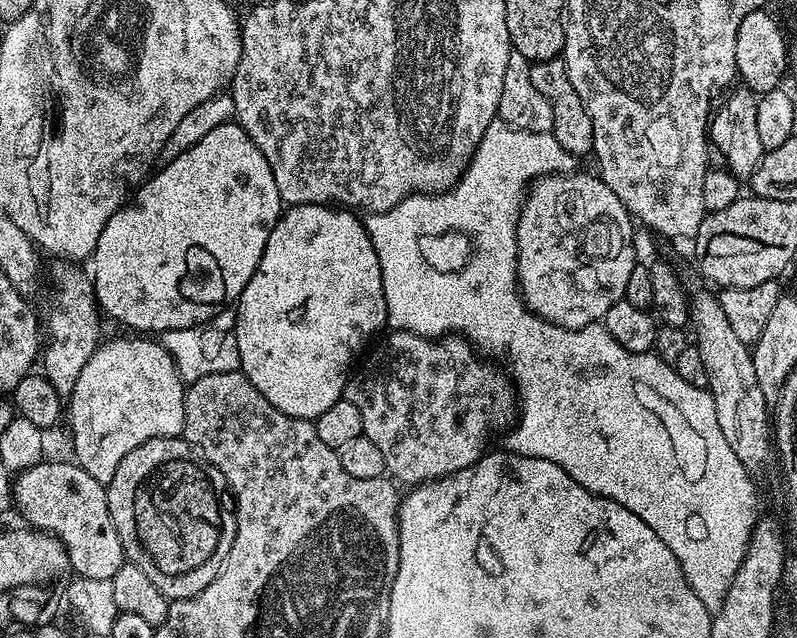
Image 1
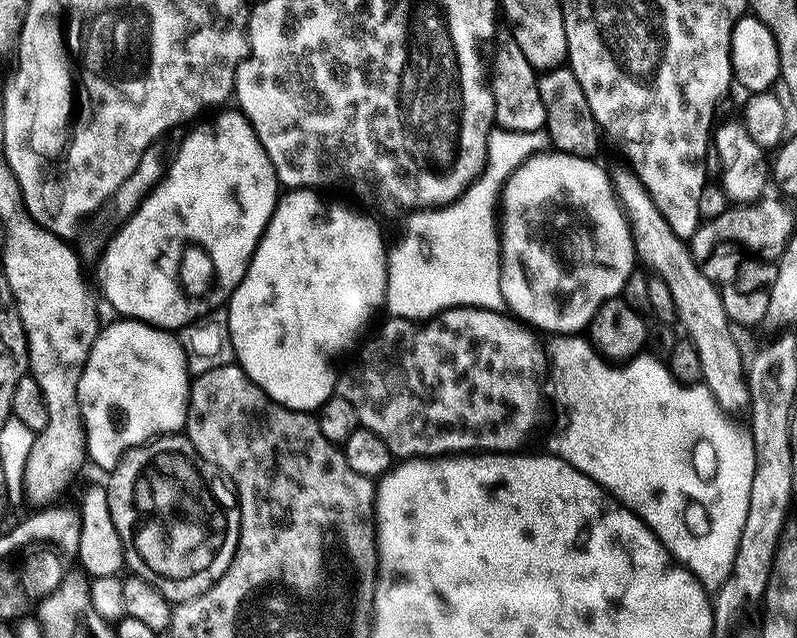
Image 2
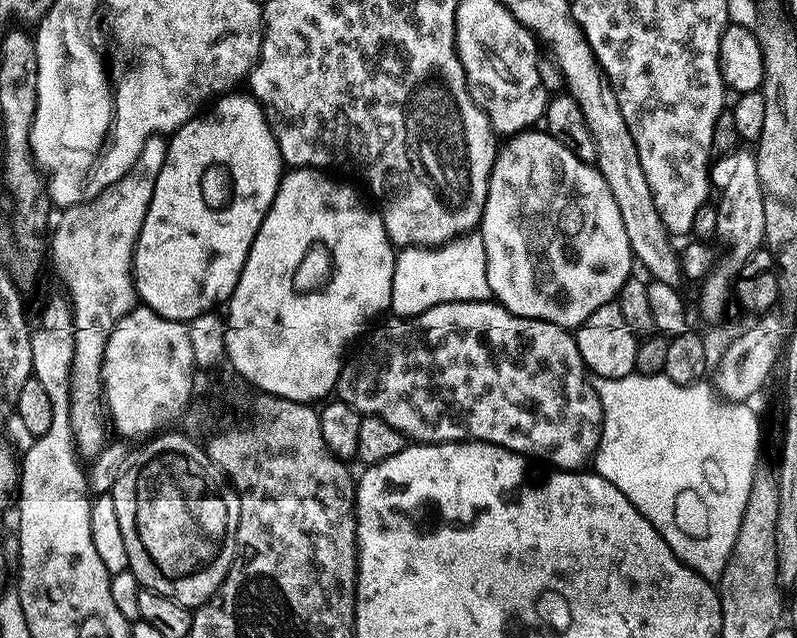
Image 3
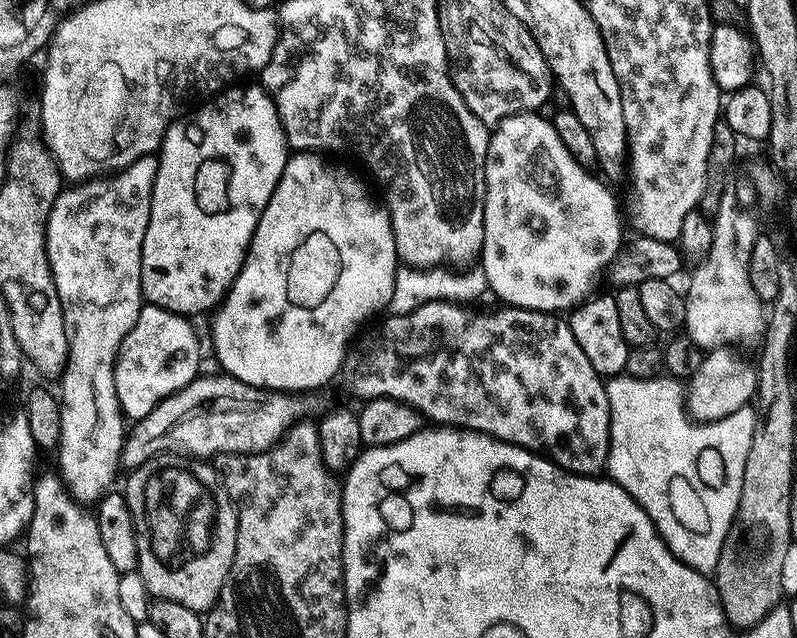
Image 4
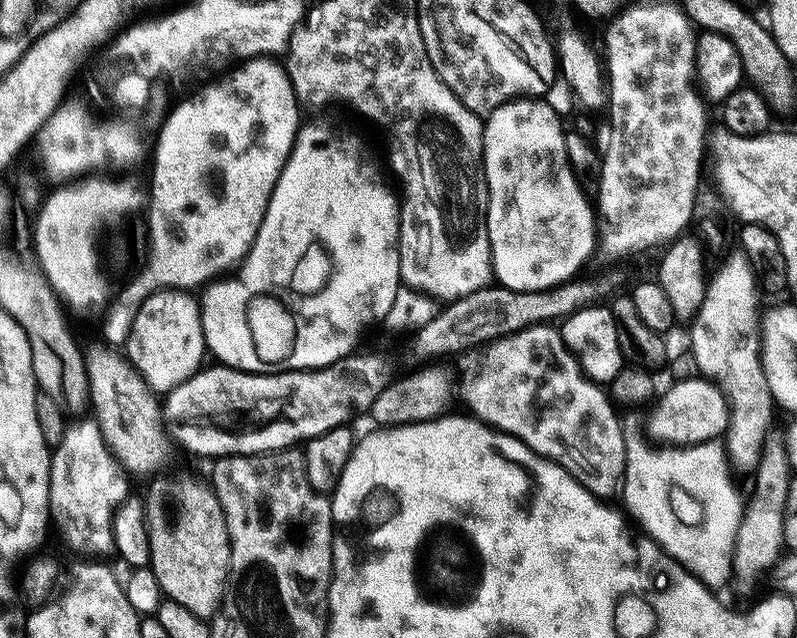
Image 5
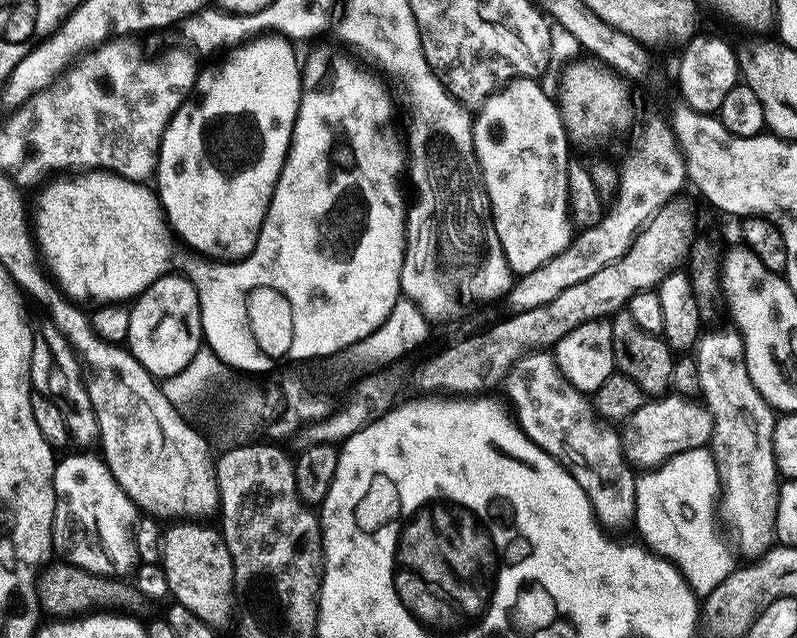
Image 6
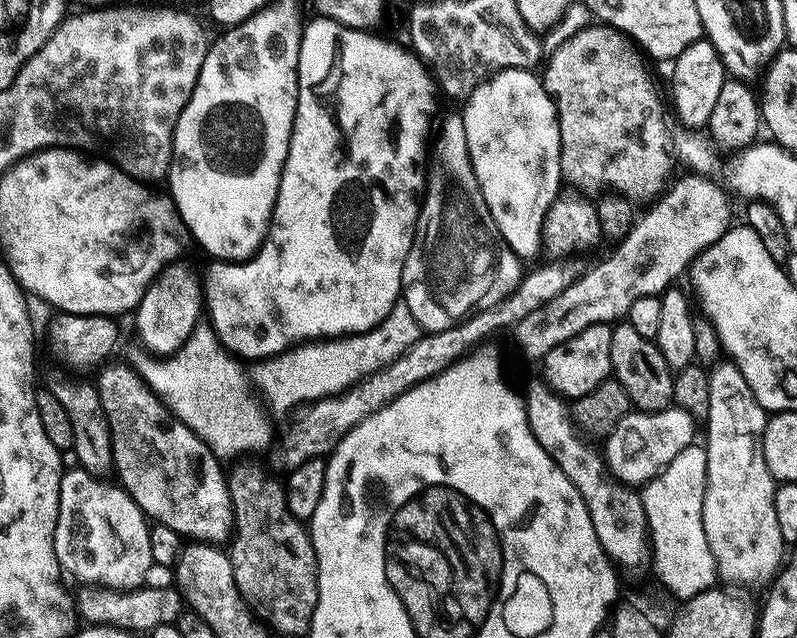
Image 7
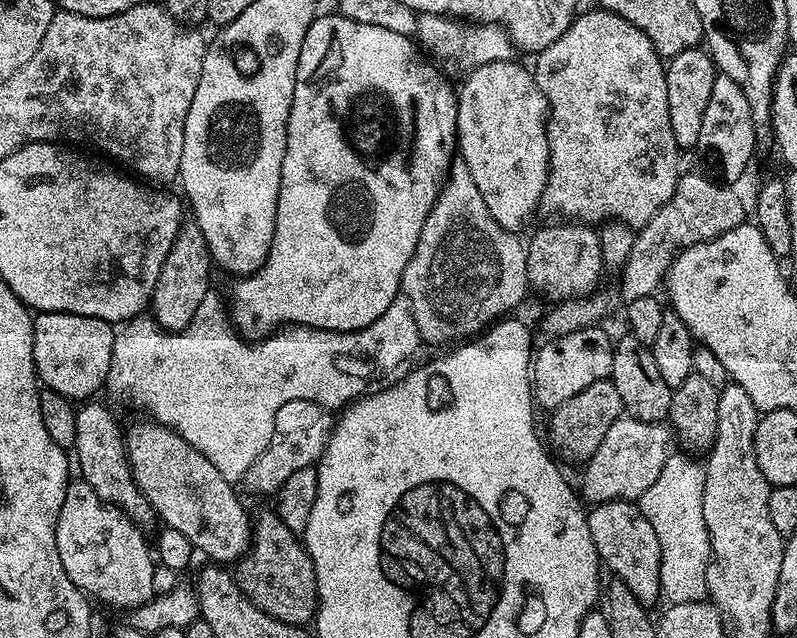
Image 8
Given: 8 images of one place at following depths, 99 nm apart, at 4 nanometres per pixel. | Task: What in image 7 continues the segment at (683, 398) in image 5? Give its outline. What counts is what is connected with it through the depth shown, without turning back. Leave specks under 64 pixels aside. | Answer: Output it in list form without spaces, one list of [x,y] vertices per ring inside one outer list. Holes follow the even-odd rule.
[[[671,407],[661,412],[642,412],[639,410],[629,411],[623,416],[614,431],[609,432],[603,452],[608,461],[608,468],[613,476],[621,480],[623,484],[643,486],[654,479],[662,469],[682,450],[686,450],[697,439],[696,420],[693,413],[684,408]]]

